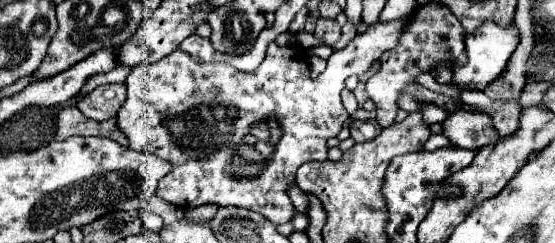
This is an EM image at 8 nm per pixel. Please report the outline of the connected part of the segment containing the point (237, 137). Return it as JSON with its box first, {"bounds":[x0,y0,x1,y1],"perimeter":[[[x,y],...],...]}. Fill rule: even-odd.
{"bounds":[115,16,409,226],"perimeter":[[[409,16],[367,26],[365,32],[357,34],[343,50],[335,50],[331,54],[327,70],[317,78],[309,76],[305,50],[297,44],[283,48],[271,42],[263,64],[259,64],[253,72],[237,70],[231,64],[195,62],[187,58],[187,52],[177,48],[159,62],[137,66],[127,76],[127,100],[115,116],[117,128],[127,136],[131,150],[147,152],[171,162],[171,172],[159,182],[155,192],[161,200],[183,210],[203,204],[237,206],[261,212],[275,226],[291,222],[297,210],[287,196],[287,190],[295,184],[297,168],[305,162],[327,160],[327,140],[337,136],[343,122],[349,118],[339,98],[345,88],[345,80],[353,74],[367,72],[383,52],[395,48],[407,28],[407,22]],[[253,128],[267,128],[265,150],[257,150]]]}

